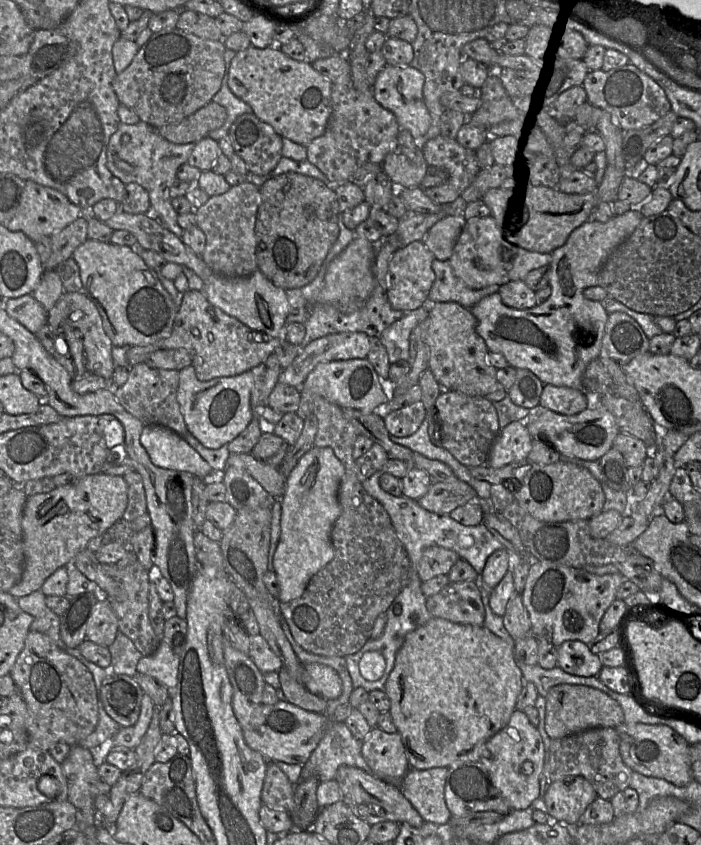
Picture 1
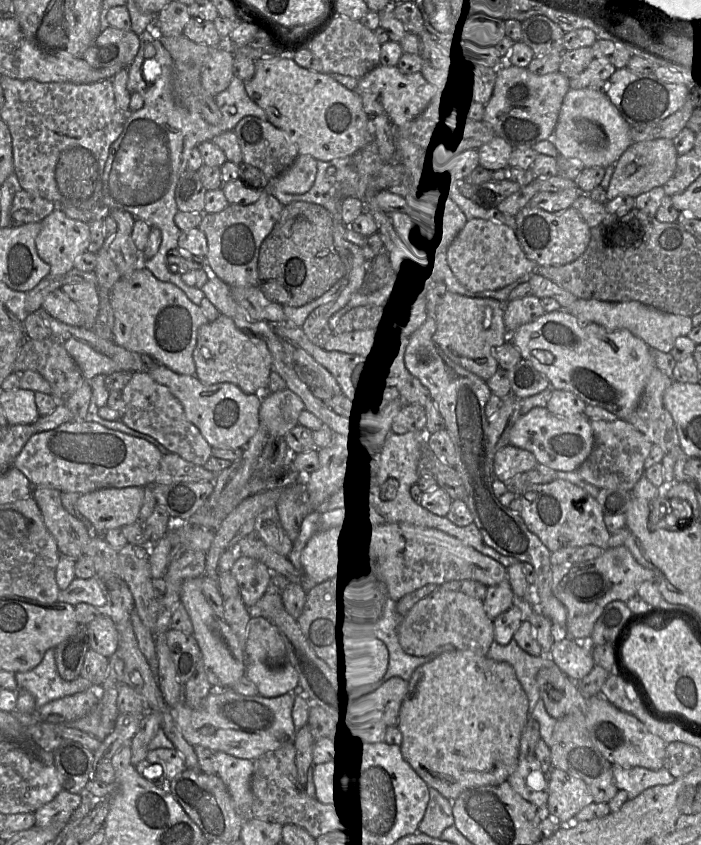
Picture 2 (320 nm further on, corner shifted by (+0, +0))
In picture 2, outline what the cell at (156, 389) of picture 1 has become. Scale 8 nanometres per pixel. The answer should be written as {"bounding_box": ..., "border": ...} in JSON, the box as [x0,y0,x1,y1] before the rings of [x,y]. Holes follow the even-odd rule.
{"bounding_box":[121,372,212,466],"border":[[[133,372],[122,390],[125,412],[121,421],[129,428],[146,434],[159,442],[168,452],[174,453],[197,466],[203,466],[211,457],[212,447],[196,426],[185,416],[181,403],[170,390],[154,381],[147,372]]]}

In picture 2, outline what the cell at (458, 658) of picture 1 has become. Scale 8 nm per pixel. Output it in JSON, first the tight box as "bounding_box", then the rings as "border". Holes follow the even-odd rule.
{"bounding_box":[397,649,529,801],"border":[[[456,649],[451,652],[445,652],[432,661],[419,666],[408,681],[408,691],[400,708],[397,725],[402,734],[401,753],[404,760],[410,764],[429,787],[436,789],[445,798],[453,801],[467,789],[495,786],[507,781],[508,777],[517,768],[520,754],[520,738],[529,718],[527,696],[510,664],[494,661],[486,656],[479,656],[465,650]]]}

